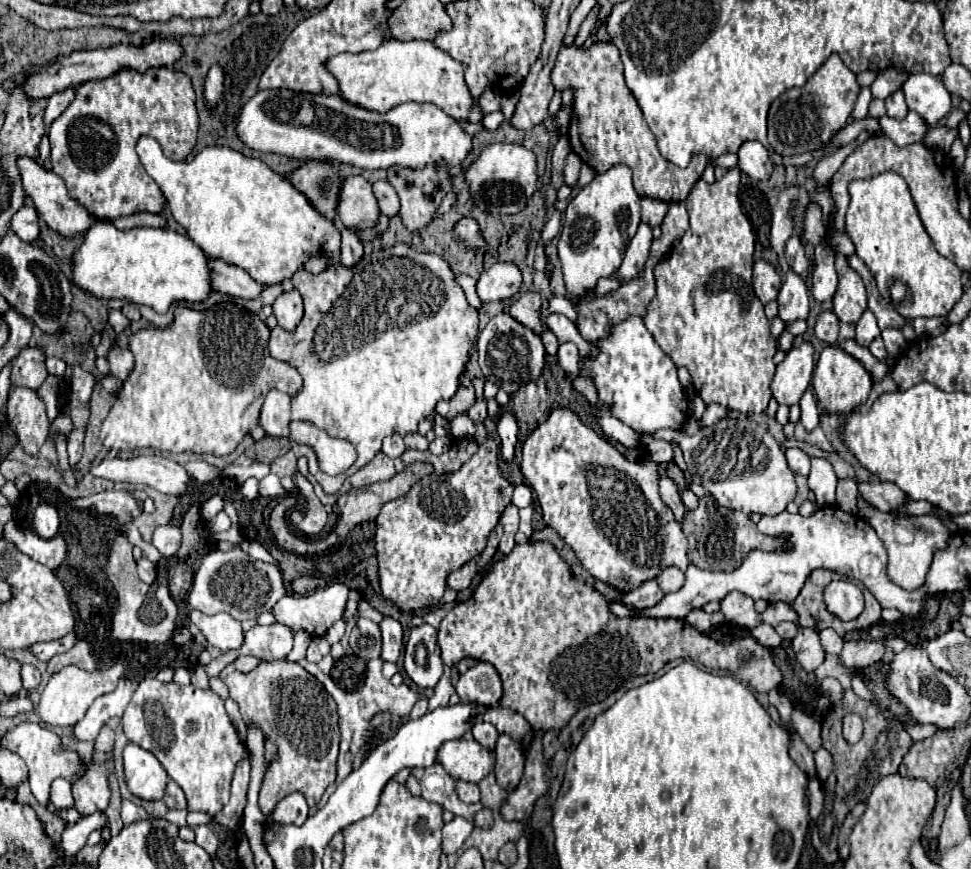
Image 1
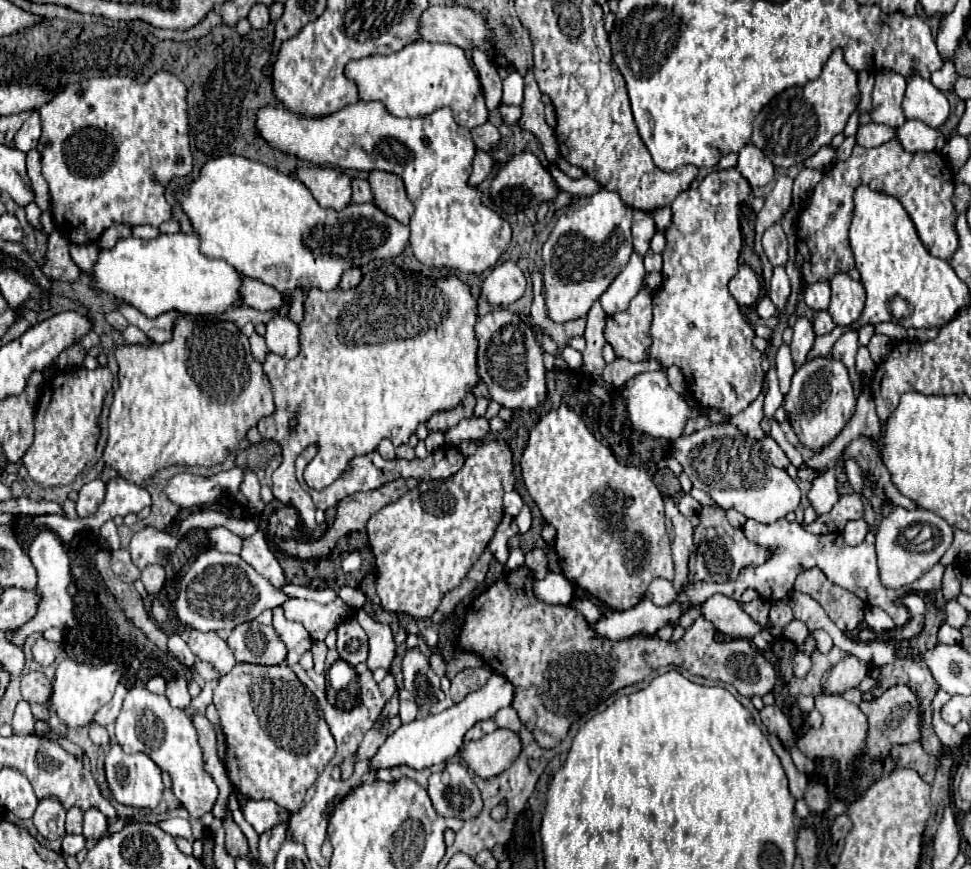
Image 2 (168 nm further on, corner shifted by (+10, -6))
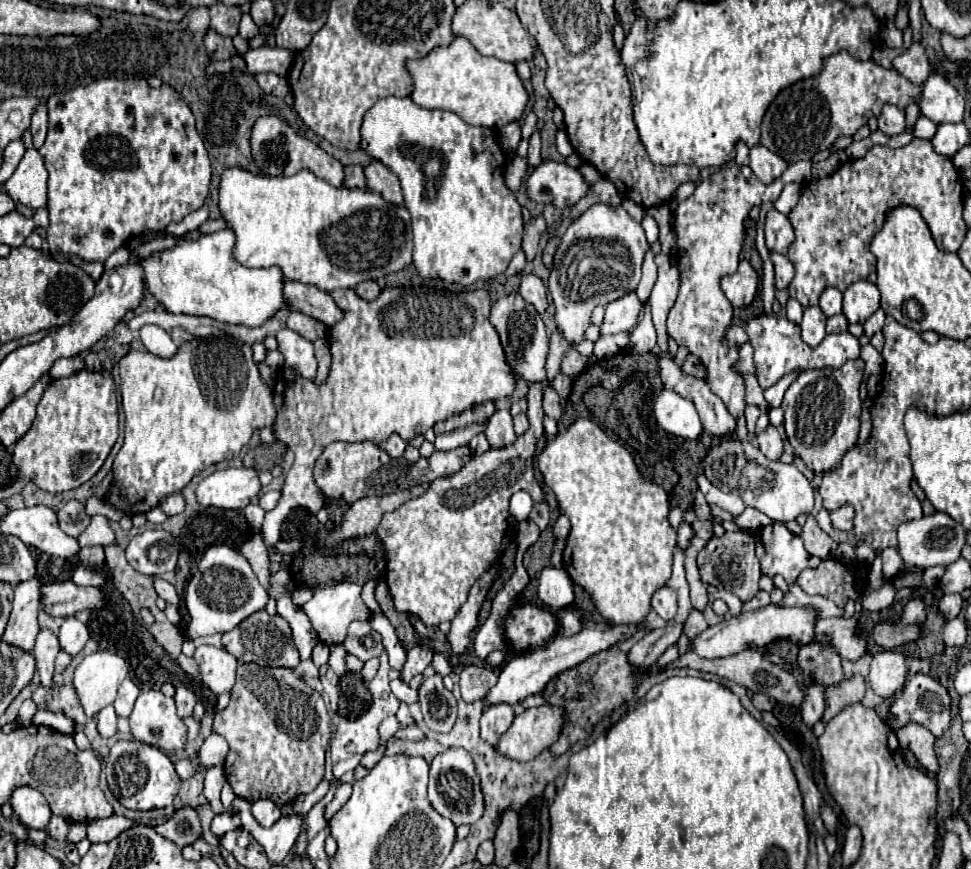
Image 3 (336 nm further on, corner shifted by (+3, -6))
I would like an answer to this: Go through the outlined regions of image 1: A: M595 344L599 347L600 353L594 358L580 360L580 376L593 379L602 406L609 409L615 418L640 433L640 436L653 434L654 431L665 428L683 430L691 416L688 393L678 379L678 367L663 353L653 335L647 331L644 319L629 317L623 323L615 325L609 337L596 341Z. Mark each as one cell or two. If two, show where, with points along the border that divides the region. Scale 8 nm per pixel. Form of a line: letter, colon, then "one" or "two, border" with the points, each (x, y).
A: one

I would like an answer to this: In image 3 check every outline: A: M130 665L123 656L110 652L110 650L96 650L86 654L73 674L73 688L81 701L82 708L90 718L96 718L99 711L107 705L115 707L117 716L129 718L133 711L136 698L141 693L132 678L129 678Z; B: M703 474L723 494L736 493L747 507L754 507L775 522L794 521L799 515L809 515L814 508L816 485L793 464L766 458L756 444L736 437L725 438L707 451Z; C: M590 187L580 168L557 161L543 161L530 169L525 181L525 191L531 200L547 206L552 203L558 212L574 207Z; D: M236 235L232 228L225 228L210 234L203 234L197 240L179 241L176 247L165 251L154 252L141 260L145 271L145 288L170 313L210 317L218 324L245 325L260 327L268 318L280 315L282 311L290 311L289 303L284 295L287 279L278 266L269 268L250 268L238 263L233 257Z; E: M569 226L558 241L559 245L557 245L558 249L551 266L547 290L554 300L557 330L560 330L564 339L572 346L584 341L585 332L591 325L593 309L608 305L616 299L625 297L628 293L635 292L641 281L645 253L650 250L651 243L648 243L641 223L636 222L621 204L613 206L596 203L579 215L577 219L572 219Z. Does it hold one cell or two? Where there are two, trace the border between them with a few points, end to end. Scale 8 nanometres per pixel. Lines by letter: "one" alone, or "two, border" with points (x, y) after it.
A: two, border (128, 678), (117, 688), (113, 704)
B: one
C: one
D: one
E: one

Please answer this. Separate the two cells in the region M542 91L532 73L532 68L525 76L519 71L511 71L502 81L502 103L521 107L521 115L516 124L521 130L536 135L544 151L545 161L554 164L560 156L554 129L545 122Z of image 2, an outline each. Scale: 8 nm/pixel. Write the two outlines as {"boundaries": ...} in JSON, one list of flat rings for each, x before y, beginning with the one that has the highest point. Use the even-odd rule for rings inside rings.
{"boundaries":[[[532,68,526,71,524,76,524,97,521,107,521,115,516,124,521,130,536,135,544,151,545,161,554,164,560,156,556,134,554,129,545,122,544,104,541,99,542,91,532,73]],[[511,71,502,81,502,103,506,105,522,105,524,97,524,76,519,71]]]}

